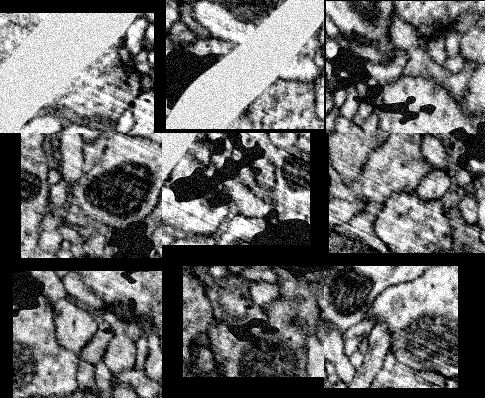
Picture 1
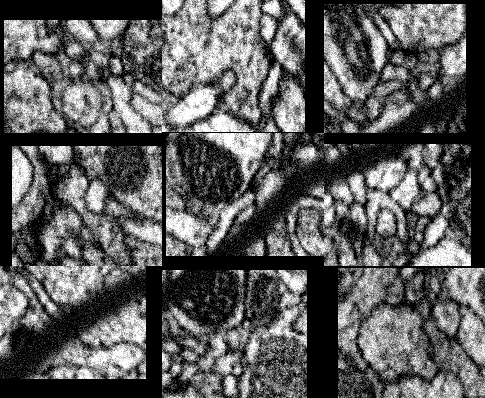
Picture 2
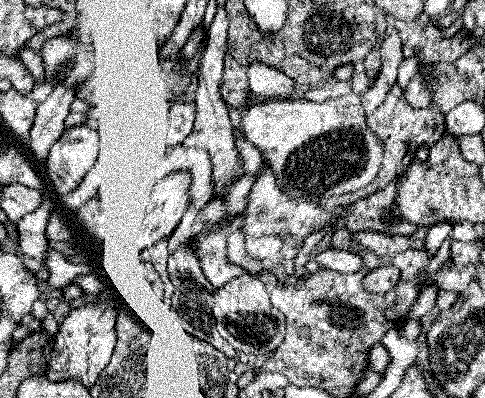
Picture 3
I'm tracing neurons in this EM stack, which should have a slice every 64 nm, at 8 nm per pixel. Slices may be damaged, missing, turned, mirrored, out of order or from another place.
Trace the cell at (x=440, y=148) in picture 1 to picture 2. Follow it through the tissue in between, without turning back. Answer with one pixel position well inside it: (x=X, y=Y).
(x=372, y=260)

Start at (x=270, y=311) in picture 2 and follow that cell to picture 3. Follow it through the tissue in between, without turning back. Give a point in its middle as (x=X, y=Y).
(x=194, y=319)

